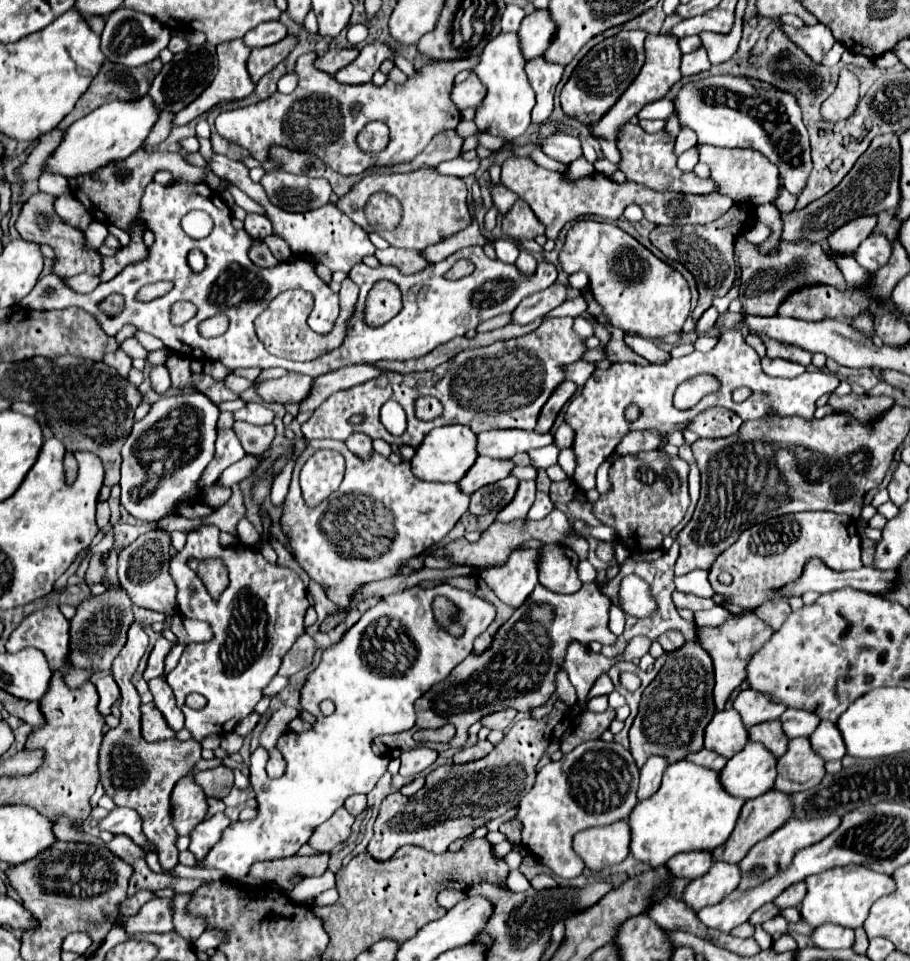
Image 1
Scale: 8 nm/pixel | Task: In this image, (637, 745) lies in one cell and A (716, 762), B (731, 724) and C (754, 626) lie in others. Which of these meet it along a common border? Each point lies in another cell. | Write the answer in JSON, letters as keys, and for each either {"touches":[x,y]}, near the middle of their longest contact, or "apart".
{"A":{"touches":[693,751]},"B":{"touches":[705,728]},"C":{"touches":[713,669]}}

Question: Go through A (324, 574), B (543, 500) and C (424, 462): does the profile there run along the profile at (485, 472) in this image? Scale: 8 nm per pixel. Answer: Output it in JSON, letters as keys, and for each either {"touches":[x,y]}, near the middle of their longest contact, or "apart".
{"A":{"touches":[461,490]},"B":"apart","C":{"touches":[468,469]}}

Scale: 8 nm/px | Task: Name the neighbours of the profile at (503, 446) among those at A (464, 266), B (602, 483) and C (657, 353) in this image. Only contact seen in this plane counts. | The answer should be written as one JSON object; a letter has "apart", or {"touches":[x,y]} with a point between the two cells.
{"A":"apart","B":"apart","C":"apart"}

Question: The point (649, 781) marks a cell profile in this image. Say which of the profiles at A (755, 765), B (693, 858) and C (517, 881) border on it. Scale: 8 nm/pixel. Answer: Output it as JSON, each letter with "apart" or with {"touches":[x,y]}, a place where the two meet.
{"A":"apart","B":"apart","C":"apart"}

